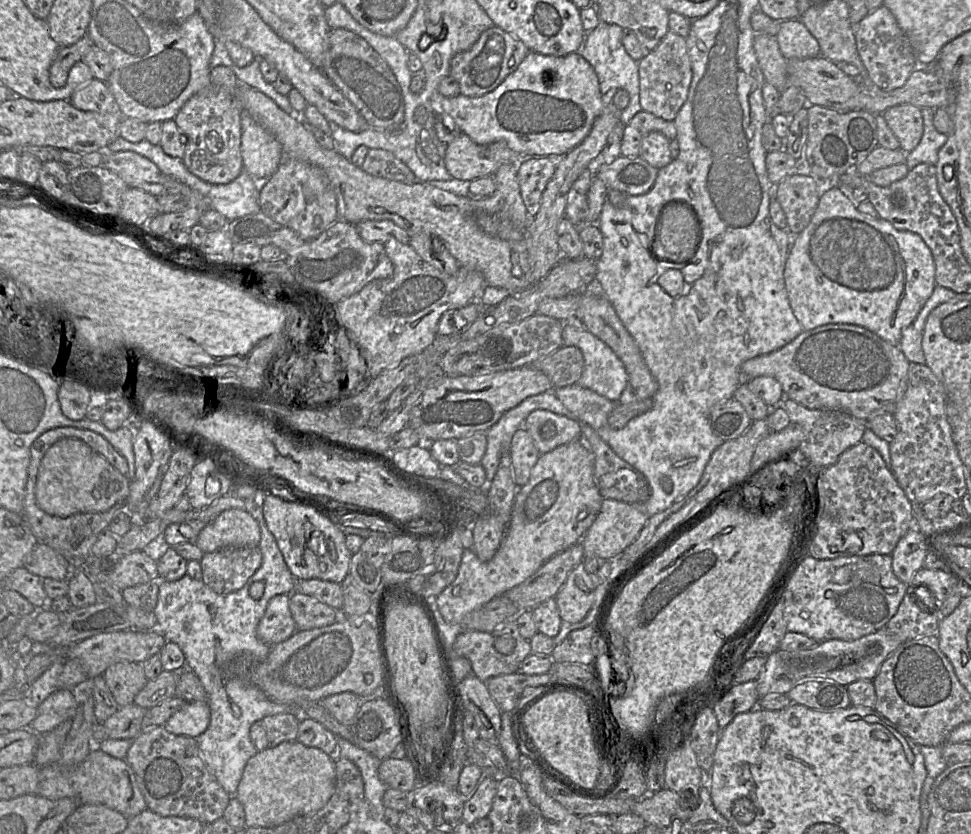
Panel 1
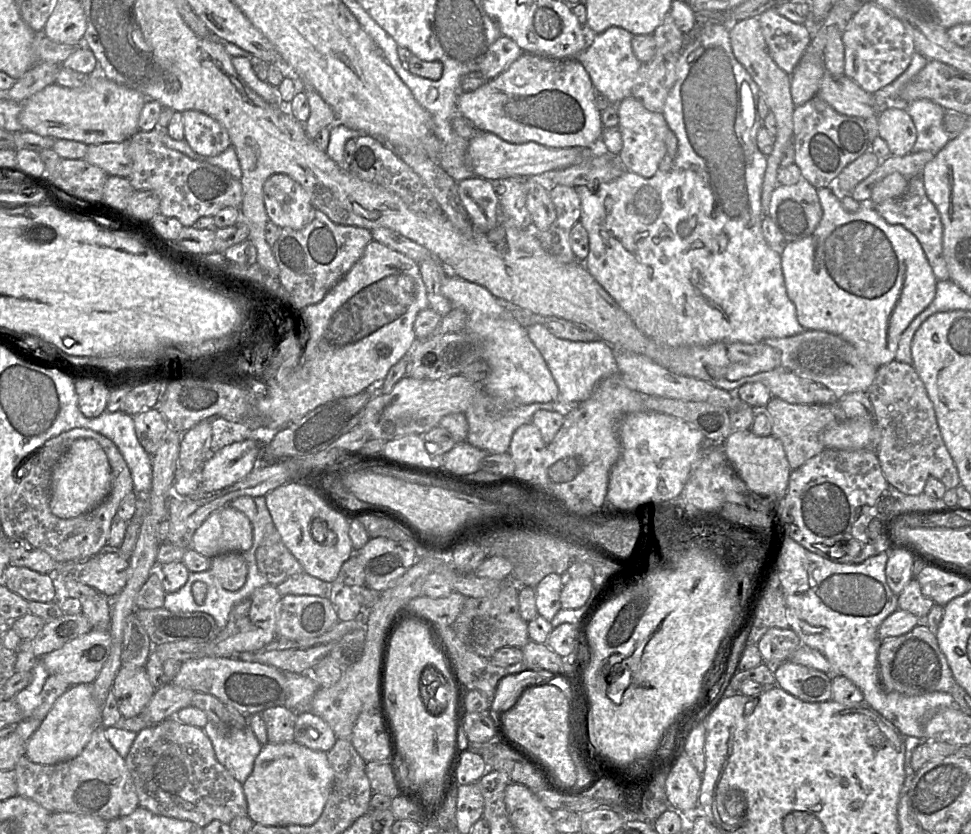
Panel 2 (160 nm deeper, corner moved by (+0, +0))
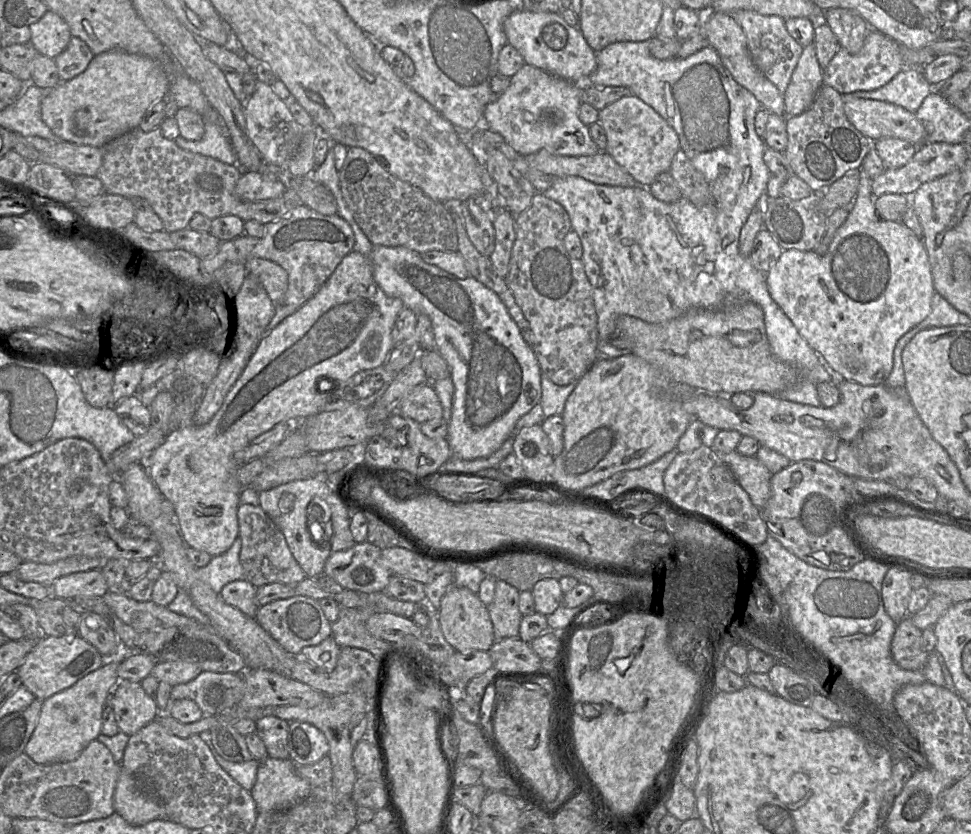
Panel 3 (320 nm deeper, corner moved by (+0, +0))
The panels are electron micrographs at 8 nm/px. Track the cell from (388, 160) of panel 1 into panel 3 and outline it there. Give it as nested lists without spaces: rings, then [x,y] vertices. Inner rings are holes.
[[[348,148],[338,175],[342,196],[354,220],[374,246],[401,246],[420,254],[431,250],[458,251],[456,228],[445,204],[392,175],[364,148]]]

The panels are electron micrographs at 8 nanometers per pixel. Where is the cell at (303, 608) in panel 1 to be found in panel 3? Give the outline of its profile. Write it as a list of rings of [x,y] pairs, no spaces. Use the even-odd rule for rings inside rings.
[[[306,596],[279,599],[260,606],[255,620],[290,654],[298,654],[304,647],[316,646],[331,636],[332,623],[325,617],[319,601]]]

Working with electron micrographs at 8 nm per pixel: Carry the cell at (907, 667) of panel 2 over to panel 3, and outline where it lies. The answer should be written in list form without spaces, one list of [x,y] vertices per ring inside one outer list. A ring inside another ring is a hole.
[[[906,616],[897,623],[891,643],[894,661],[905,670],[921,671],[928,659],[922,648],[922,631]]]

